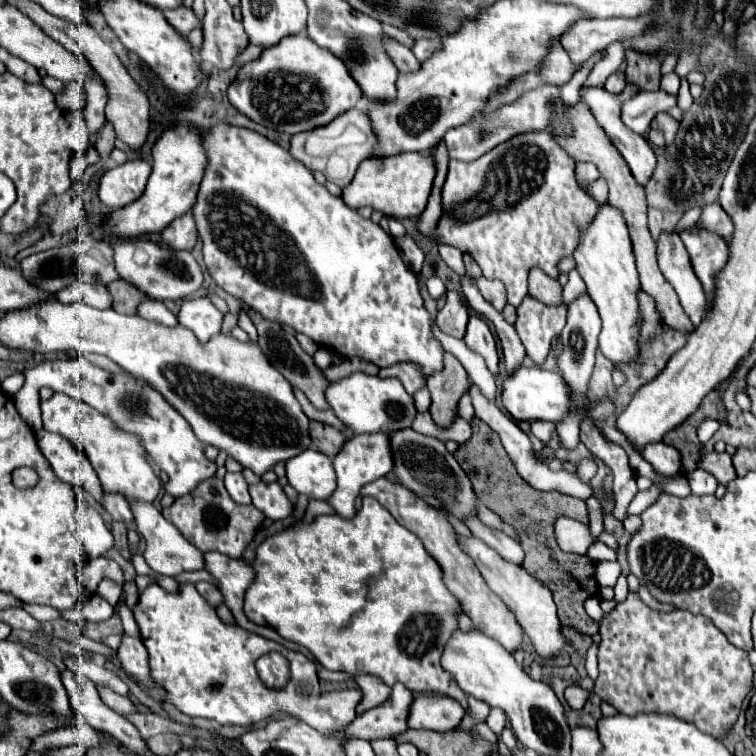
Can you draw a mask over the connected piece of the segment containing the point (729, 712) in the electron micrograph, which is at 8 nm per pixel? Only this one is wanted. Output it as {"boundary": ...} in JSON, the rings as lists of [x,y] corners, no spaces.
{"boundary":[[[628,593],[628,597],[618,603],[610,613],[606,613],[602,619],[600,619],[600,637],[602,641],[598,643],[598,679],[596,679],[596,693],[600,695],[602,701],[610,703],[616,711],[624,713],[624,715],[636,715],[636,713],[674,713],[676,717],[682,717],[686,721],[692,721],[696,723],[698,729],[706,731],[708,735],[712,735],[714,739],[722,741],[734,727],[738,715],[740,715],[740,707],[742,707],[742,701],[744,697],[750,693],[752,689],[752,665],[748,661],[748,653],[734,647],[732,643],[728,643],[726,635],[714,627],[714,623],[702,615],[692,615],[690,611],[682,611],[682,609],[674,609],[670,613],[662,613],[662,611],[656,611],[656,609],[650,609],[638,593]]]}

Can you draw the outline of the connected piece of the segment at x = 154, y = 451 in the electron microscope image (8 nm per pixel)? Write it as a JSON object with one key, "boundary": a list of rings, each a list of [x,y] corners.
{"boundary":[[[84,357],[76,359],[54,359],[44,361],[28,371],[26,375],[26,387],[14,395],[14,405],[18,407],[18,415],[28,423],[32,431],[42,429],[40,419],[40,397],[38,391],[42,387],[50,387],[56,393],[64,393],[74,397],[76,401],[82,401],[96,411],[100,411],[104,417],[108,417],[118,429],[132,433],[140,437],[140,443],[146,451],[146,455],[154,461],[154,465],[168,475],[166,491],[174,497],[190,493],[202,479],[208,479],[216,473],[216,463],[206,459],[204,455],[204,443],[196,439],[192,427],[186,423],[186,419],[158,393],[150,383],[144,379],[132,377],[128,373],[108,373],[92,363],[88,363]]]}

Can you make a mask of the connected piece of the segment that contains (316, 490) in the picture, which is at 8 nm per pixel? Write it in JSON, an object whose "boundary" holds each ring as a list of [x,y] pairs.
{"boundary":[[[308,449],[286,463],[290,485],[310,499],[328,499],[336,489],[336,473],[332,461],[316,449]]]}

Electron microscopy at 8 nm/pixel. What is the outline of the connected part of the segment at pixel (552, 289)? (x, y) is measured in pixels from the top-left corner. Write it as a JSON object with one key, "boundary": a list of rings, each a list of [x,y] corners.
{"boundary":[[[530,271],[528,277],[528,295],[538,299],[544,305],[564,305],[562,301],[562,285],[546,277],[544,271]]]}

